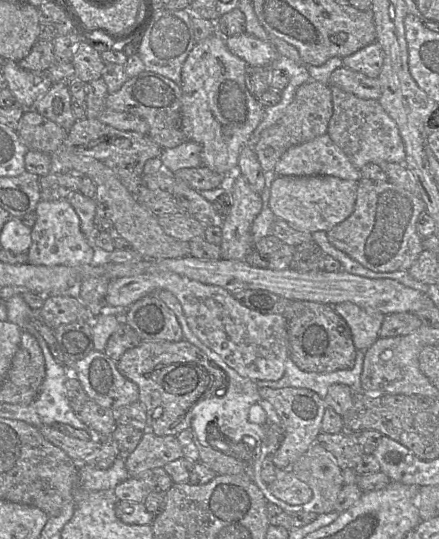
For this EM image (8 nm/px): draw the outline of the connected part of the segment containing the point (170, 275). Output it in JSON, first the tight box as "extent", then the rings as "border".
{"extent":[106,272,289,382],"border":[[[160,272],[160,273],[151,273],[151,274],[141,274],[131,277],[123,277],[119,279],[112,280],[108,286],[107,295],[106,295],[106,304],[108,307],[108,311],[117,313],[121,319],[122,319],[122,313],[124,310],[126,310],[128,307],[133,305],[136,301],[140,300],[141,298],[153,294],[160,290],[166,290],[170,291],[180,302],[185,318],[187,320],[187,323],[192,330],[192,332],[201,340],[203,344],[205,344],[207,347],[212,349],[214,352],[216,352],[218,355],[221,356],[221,358],[225,361],[225,363],[234,369],[240,376],[244,378],[248,378],[254,382],[256,381],[278,381],[280,380],[285,372],[285,362],[287,358],[289,357],[289,339],[288,339],[288,331],[287,331],[287,322],[283,315],[277,315],[277,314],[269,314],[269,315],[263,315],[256,311],[253,311],[241,303],[239,303],[233,296],[232,293],[229,291],[215,285],[207,285],[200,283],[198,281],[191,280],[185,276],[179,275],[177,273],[173,272]]]}

